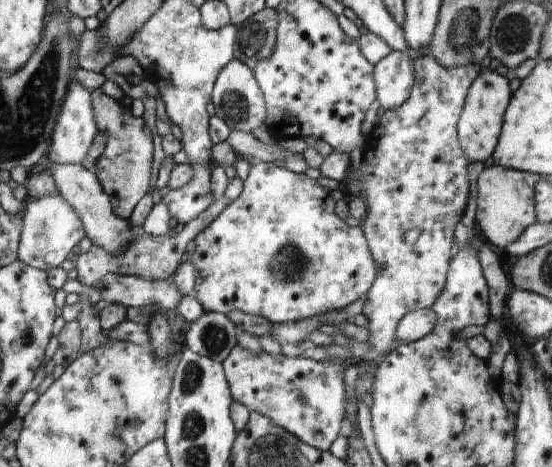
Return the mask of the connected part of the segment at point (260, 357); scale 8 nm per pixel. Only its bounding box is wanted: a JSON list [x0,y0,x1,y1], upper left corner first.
[222,345,349,451]

